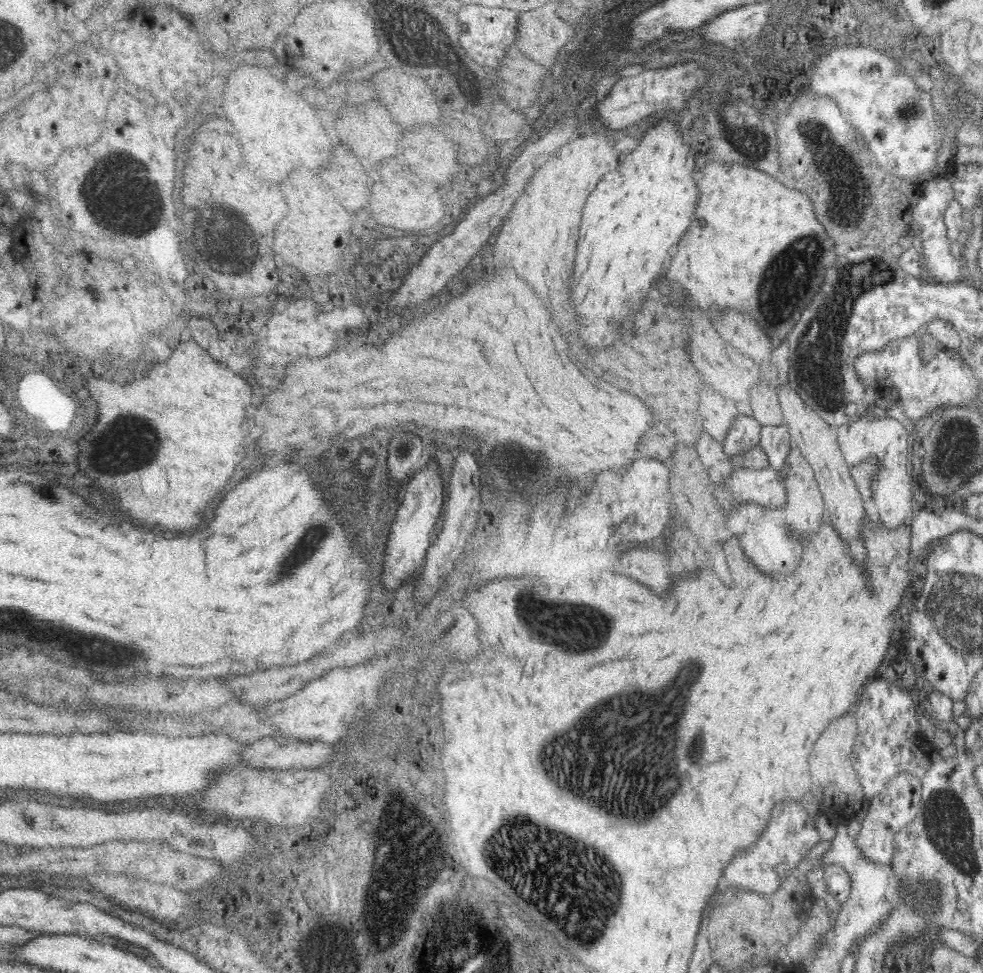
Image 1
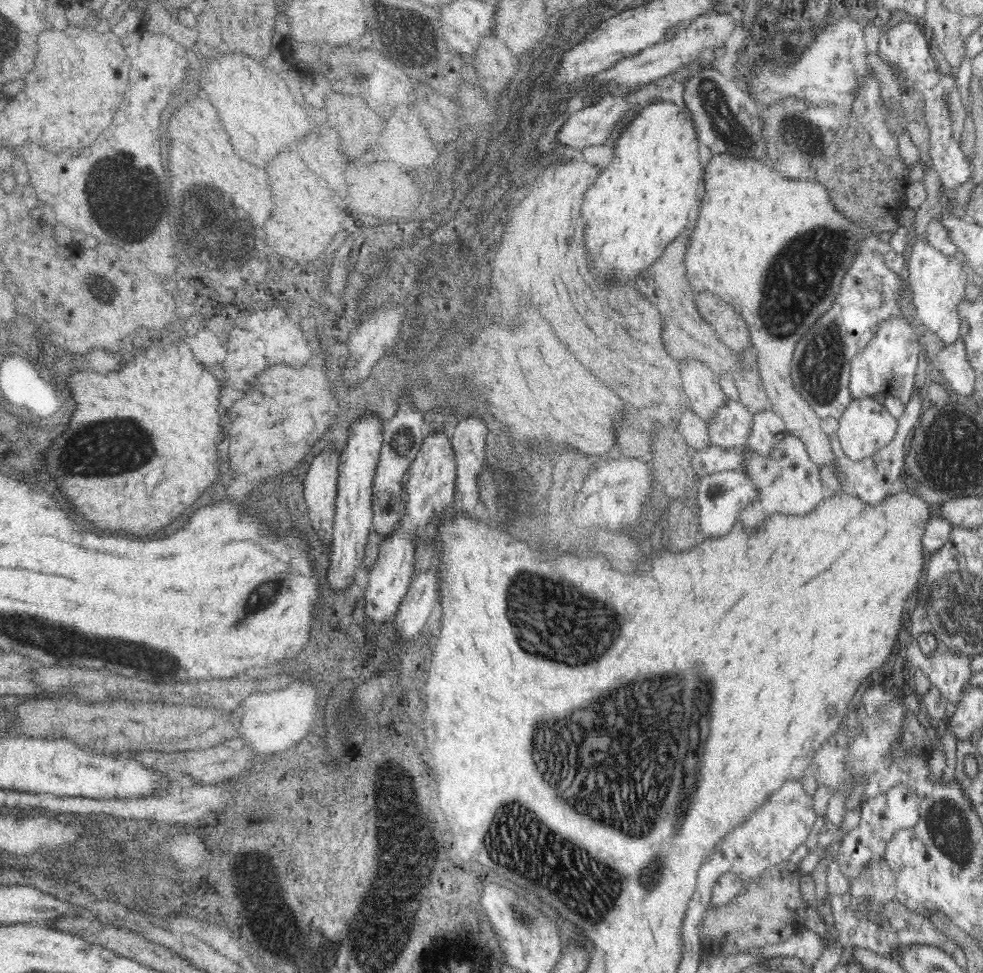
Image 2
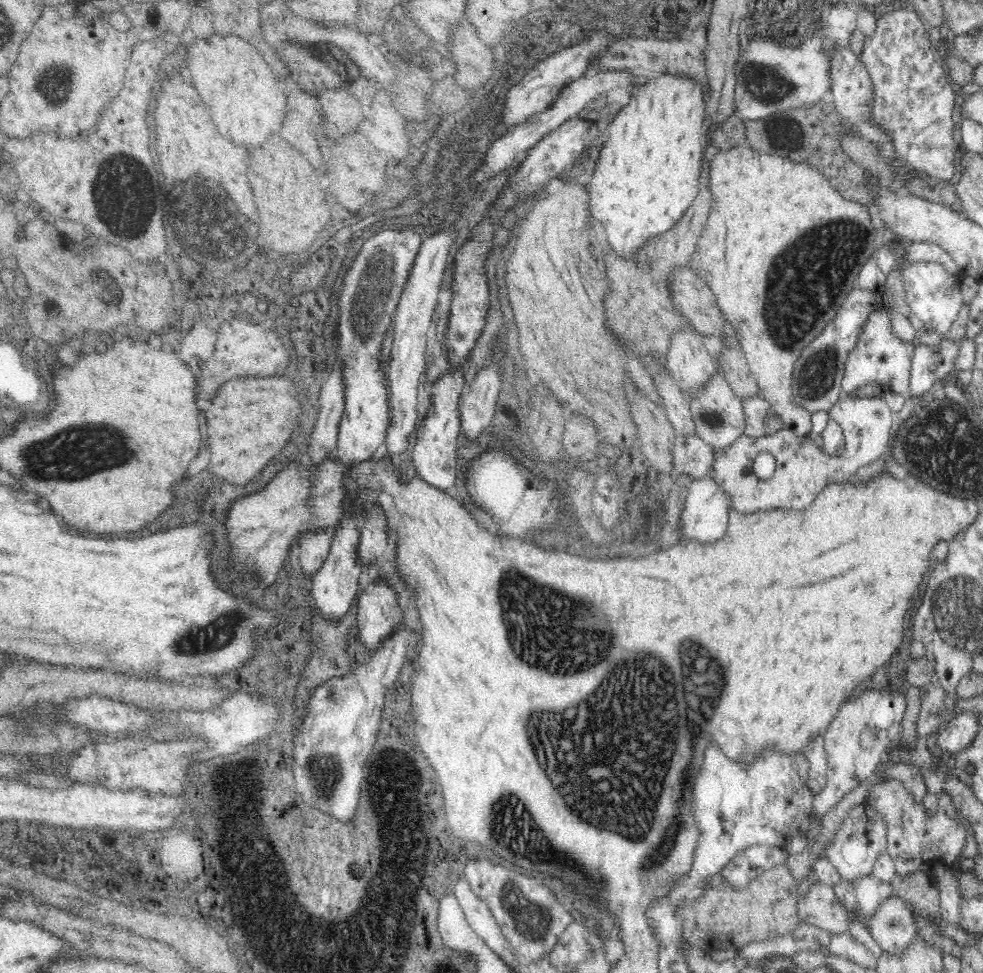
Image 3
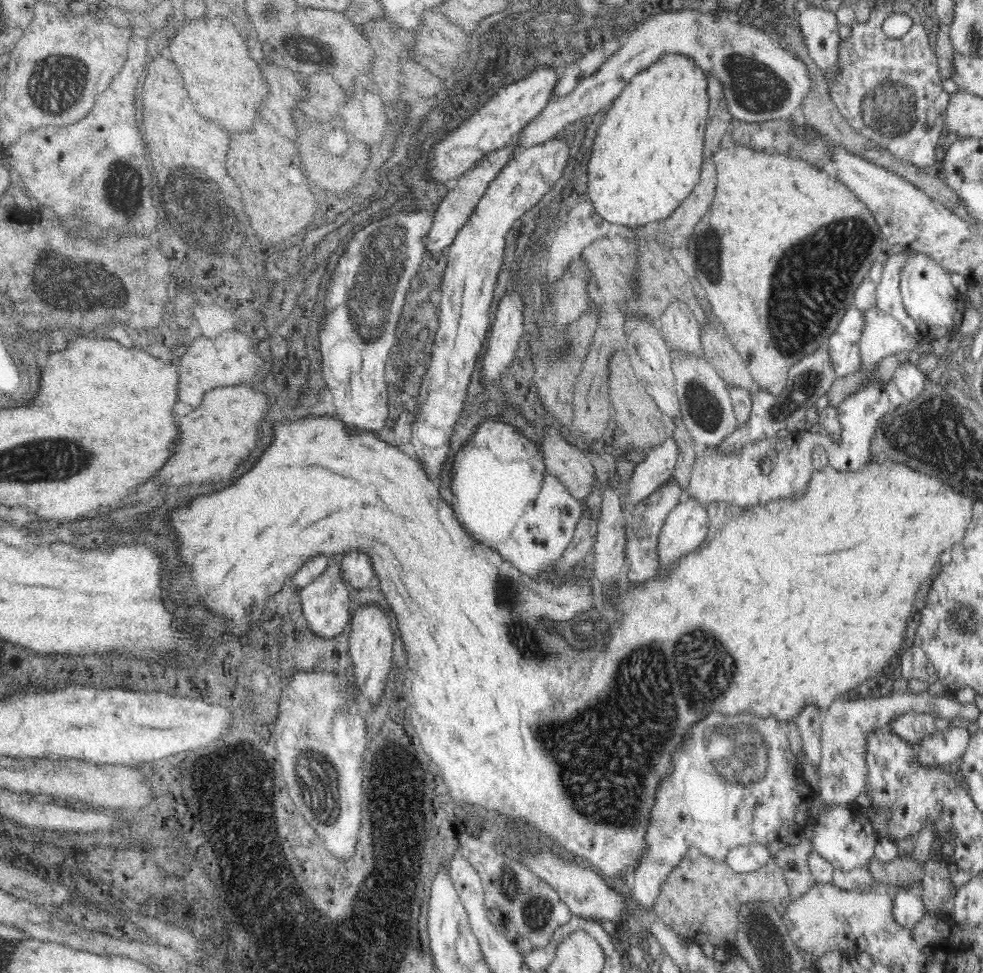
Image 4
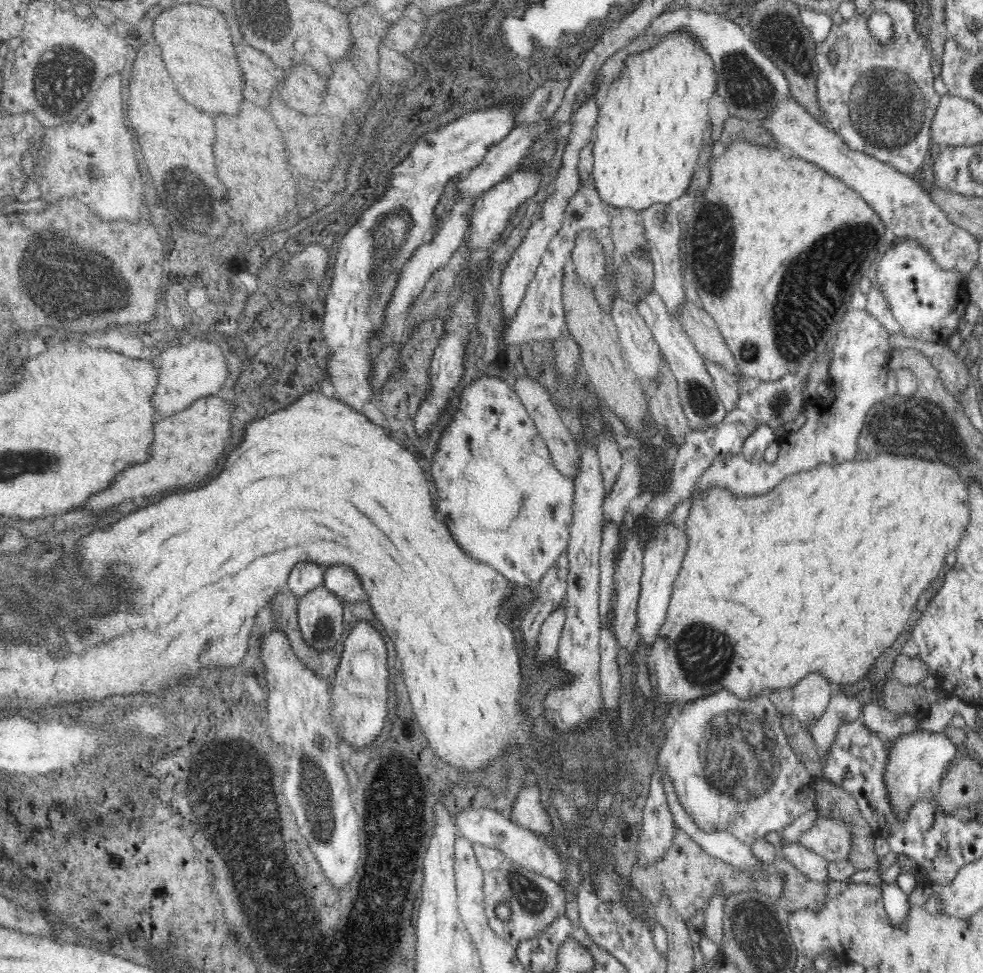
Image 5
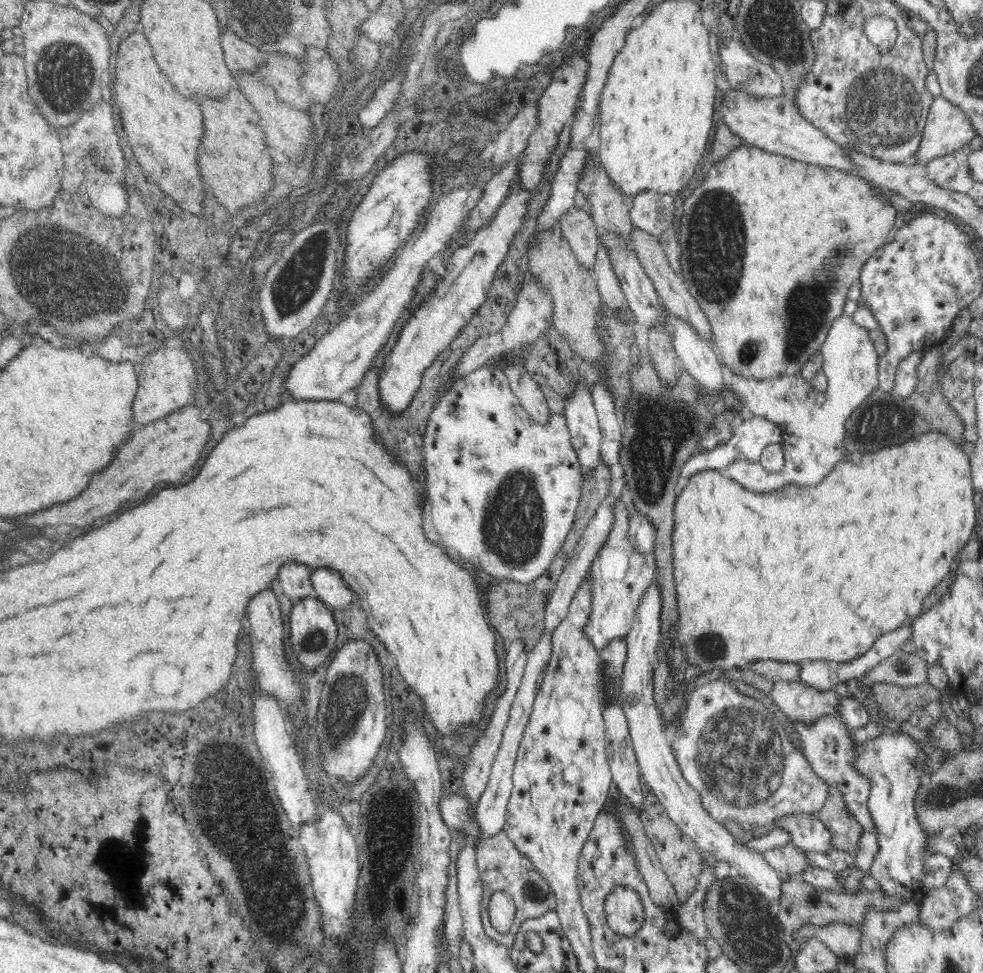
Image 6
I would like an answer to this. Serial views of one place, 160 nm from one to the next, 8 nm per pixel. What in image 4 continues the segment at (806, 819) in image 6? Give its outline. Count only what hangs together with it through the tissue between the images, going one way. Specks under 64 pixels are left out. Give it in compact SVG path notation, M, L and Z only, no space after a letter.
M834 805L814 820L812 850L824 857L834 868L852 870L865 866L875 856L875 846L880 840L879 833L871 825L869 815L856 805Z

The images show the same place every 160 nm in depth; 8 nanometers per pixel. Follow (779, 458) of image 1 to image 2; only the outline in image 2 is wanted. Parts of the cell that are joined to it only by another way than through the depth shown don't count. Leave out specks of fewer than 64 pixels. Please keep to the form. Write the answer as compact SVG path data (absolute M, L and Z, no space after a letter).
M769 406L753 415L751 436L747 445L762 457L770 454L785 440L787 434L784 421Z

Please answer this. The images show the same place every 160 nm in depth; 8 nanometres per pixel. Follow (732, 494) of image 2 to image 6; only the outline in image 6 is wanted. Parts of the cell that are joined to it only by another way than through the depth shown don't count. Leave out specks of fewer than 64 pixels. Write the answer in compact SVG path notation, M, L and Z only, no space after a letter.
M655 568L656 578L652 580L646 592L642 595L638 603L633 625L626 636L627 657L621 674L621 689L619 698L624 709L632 746L637 757L639 772L644 778L644 782L652 788L657 797L657 801L664 807L668 816L676 823L685 835L688 835L703 852L709 852L711 856L720 862L729 864L738 870L746 880L764 897L768 902L778 900L782 894L782 875L776 872L764 859L764 855L756 852L738 842L723 823L719 823L715 818L706 814L706 809L702 806L698 791L686 782L678 763L671 749L671 745L666 740L666 735L662 732L662 720L658 718L658 708L654 701L654 660L656 660L656 650L660 644L662 627L660 627L660 612L662 612L662 590L658 585L657 568Z

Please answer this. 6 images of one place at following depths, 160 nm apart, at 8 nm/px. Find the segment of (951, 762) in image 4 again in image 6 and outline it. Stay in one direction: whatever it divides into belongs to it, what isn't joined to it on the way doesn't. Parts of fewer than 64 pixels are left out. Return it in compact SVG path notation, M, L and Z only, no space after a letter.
M899 731L885 732L859 746L854 743L854 747L854 767L870 781L868 811L878 839L878 852L869 874L880 883L886 898L901 896L906 903L915 901L920 905L929 890L948 880L952 870L952 861L947 856L927 850L927 836L914 809L914 796L927 768L926 752L914 738Z

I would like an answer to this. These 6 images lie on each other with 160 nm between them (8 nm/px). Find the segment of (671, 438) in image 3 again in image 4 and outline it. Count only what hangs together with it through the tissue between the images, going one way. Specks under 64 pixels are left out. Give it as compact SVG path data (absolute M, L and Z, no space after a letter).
M626 351L616 352L608 362L608 369L610 369L609 396L616 412L616 419L623 425L625 433L630 434L637 447L650 449L656 445L661 446L666 440L665 427L661 422L662 412L654 400L649 399L646 390L638 382L635 373L632 372L631 360L626 354Z

